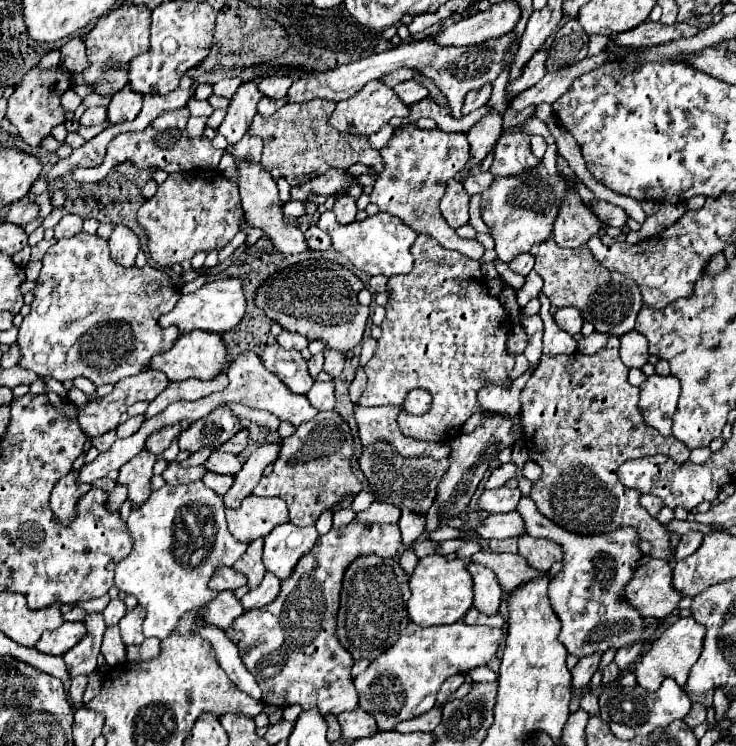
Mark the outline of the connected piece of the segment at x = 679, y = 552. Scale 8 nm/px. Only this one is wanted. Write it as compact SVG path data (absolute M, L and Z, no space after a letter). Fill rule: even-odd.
M690 531L688 535L682 535L680 541L678 541L678 545L676 545L676 551L674 551L676 559L684 559L684 557L692 555L700 547L702 539L704 539L704 535L698 533L698 531Z

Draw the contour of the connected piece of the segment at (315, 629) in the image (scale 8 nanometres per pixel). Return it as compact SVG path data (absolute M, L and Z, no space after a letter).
M354 521L332 527L300 557L292 577L282 581L280 593L270 605L244 611L232 621L226 633L236 643L244 665L256 677L264 705L300 705L302 709L318 709L320 713L334 715L352 711L358 705L358 693L350 675L354 659L336 637L336 613L340 607L344 569L348 569L356 557L372 553L378 557L394 557L400 545L396 523L366 525Z

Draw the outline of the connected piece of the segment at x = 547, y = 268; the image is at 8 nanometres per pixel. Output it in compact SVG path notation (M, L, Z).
M550 239L540 245L534 271L544 279L542 291L554 307L576 307L584 321L592 323L598 333L622 337L634 329L636 315L642 309L640 287L630 277L608 271L604 265L600 265L588 245L582 245L580 249L562 249Z

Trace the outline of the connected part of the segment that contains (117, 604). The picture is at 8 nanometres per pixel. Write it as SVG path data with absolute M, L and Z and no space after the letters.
M112 599L108 607L104 609L104 621L106 625L118 625L118 621L126 615L126 605L120 599Z

